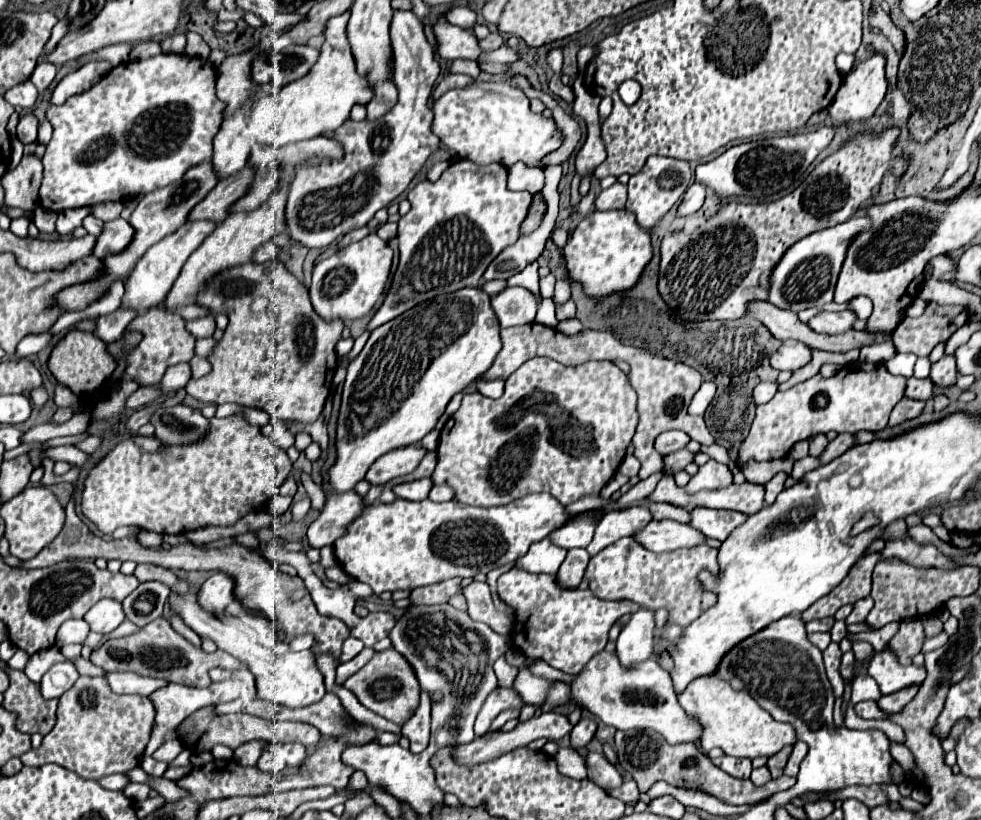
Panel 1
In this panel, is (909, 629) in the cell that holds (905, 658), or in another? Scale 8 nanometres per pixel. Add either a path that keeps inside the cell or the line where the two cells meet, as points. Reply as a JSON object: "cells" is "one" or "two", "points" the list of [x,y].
{"cells":"one","points":[[902,644]]}

